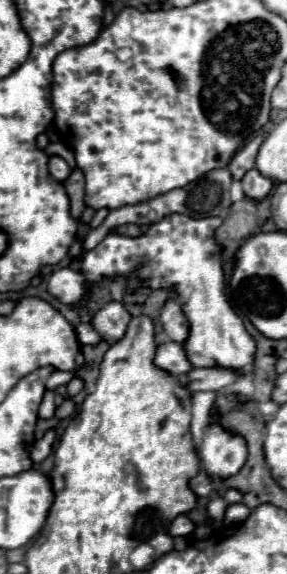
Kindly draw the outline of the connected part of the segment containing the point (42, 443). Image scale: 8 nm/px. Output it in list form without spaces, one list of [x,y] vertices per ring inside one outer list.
[[[47,431],[43,439],[39,439],[35,443],[35,447],[31,449],[31,459],[35,463],[41,463],[49,453],[51,453],[51,445],[53,445],[53,439],[55,439],[55,433],[53,431]]]

